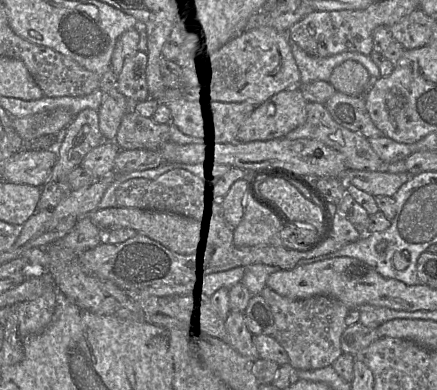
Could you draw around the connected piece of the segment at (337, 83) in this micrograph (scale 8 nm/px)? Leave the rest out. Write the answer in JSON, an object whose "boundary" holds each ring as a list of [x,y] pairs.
{"boundary":[[[346,60],[336,66],[330,77],[336,91],[349,96],[364,96],[370,86],[370,74],[359,62]]]}

